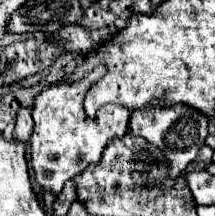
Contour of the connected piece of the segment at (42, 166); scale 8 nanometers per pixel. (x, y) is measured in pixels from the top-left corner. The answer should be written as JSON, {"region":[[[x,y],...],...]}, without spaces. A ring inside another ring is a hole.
{"region":[[[105,65],[95,67],[87,77],[79,81],[59,81],[49,85],[35,97],[33,105],[33,135],[31,135],[31,165],[35,171],[35,179],[43,189],[51,189],[59,193],[65,181],[83,173],[87,165],[97,163],[105,145],[113,137],[121,137],[129,131],[129,115],[127,107],[121,105],[103,105],[95,117],[89,117],[83,109],[83,97],[89,87],[107,73]]]}

